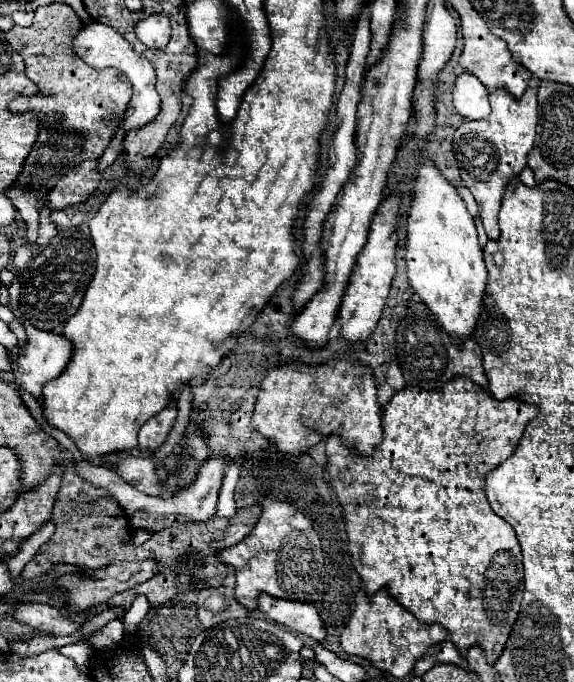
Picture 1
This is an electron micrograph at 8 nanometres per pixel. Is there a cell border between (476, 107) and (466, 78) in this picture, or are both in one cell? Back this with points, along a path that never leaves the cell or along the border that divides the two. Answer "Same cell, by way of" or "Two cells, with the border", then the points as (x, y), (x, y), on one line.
Same cell, by way of (470, 93)

